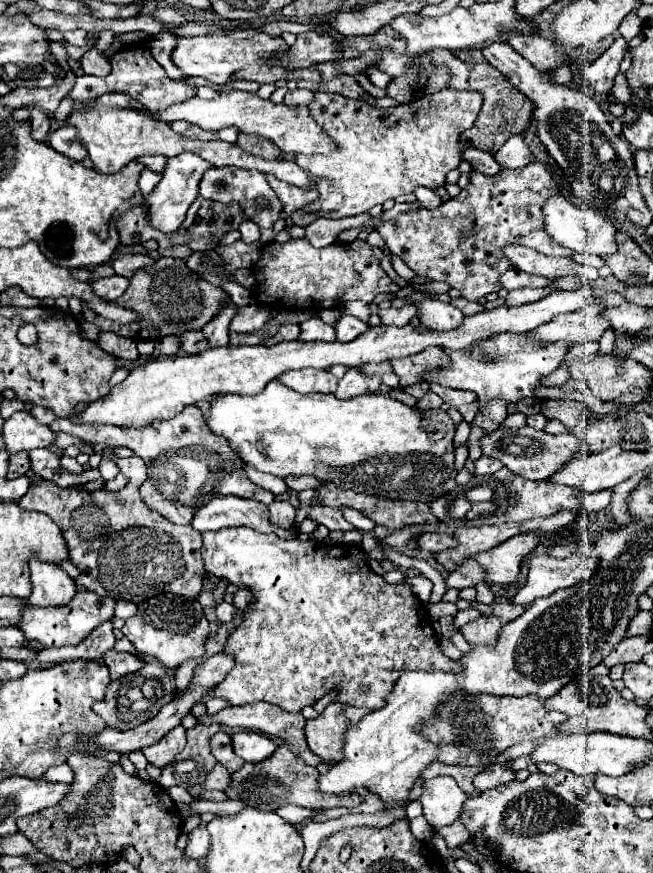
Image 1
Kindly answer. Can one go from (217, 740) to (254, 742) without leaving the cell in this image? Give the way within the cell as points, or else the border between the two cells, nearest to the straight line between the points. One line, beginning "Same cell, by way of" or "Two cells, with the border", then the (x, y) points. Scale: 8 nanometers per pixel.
Two cells, with the border (231, 735), (234, 753), (236, 753), (236, 755), (239, 755), (245, 761), (245, 763)

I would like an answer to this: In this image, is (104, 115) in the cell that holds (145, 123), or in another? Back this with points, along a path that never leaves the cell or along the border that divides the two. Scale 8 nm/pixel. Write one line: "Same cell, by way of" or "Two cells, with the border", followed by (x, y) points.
Same cell, by way of (123, 125)

